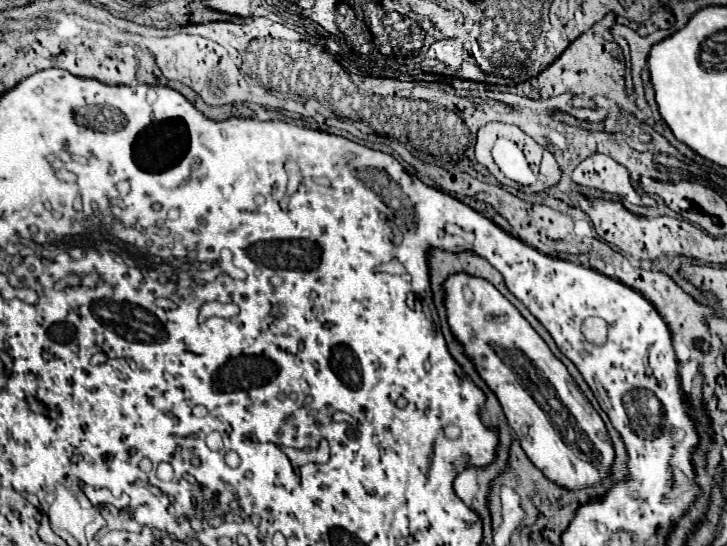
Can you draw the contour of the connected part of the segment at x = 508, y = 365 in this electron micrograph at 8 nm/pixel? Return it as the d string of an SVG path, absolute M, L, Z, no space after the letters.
M466 271L452 273L444 279L442 291L446 319L454 339L460 343L468 359L474 363L478 375L498 397L502 411L530 461L548 479L568 489L594 485L598 479L602 479L614 457L606 427L596 409L590 405L586 395L576 385L576 381L570 377L564 363L550 351L546 341L532 329L532 325L520 315L520 311L490 281L482 277L470 275Z

